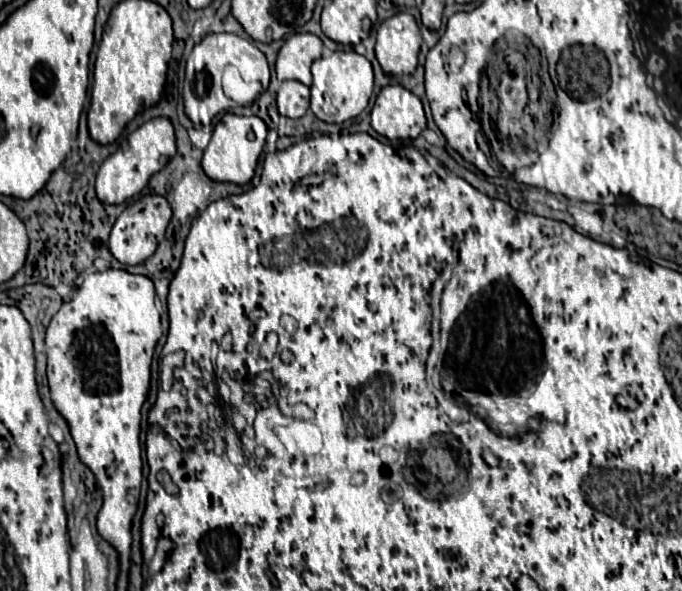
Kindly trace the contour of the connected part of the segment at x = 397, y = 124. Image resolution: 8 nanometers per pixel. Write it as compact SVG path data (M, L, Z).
M399 84L385 86L371 110L371 126L389 140L417 138L425 128L423 104Z

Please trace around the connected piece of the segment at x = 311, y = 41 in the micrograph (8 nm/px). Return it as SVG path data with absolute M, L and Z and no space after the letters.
M311 32L289 36L277 54L277 64L275 64L277 78L299 80L309 86L311 84L309 66L313 60L321 56L321 50L323 50L323 42Z

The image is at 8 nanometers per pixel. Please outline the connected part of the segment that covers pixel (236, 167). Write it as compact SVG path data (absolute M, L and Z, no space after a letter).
M225 114L221 122L215 126L211 142L203 154L203 170L211 180L217 182L235 182L235 184L247 184L257 168L259 156L263 152L267 136L267 126L257 116L237 116L237 114Z

